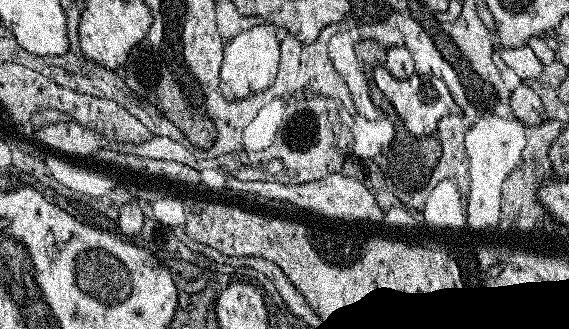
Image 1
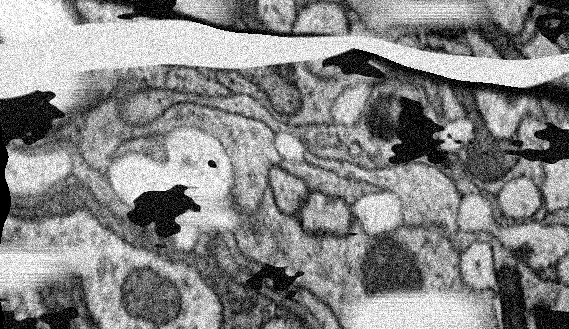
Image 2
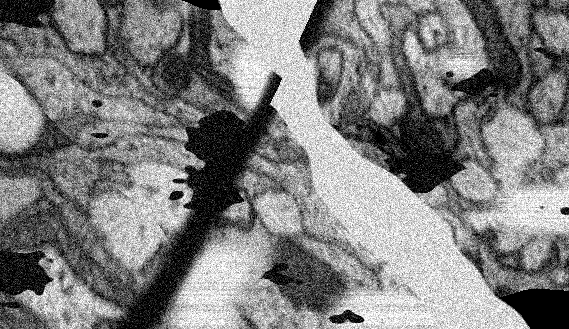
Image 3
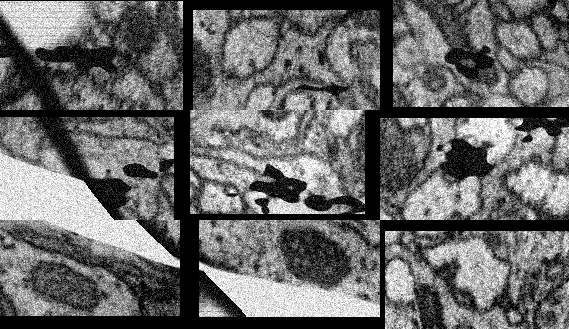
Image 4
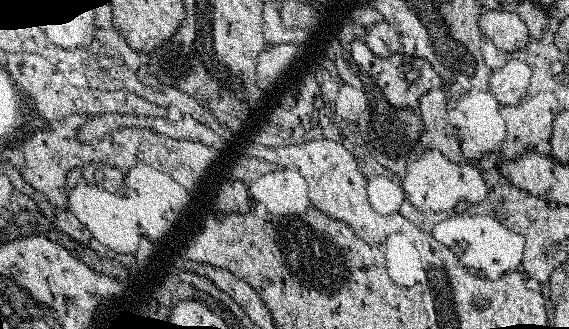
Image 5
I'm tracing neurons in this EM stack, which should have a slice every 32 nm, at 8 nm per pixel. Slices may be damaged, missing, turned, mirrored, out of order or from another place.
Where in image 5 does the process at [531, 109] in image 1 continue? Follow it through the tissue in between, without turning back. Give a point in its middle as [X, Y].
[508, 84]

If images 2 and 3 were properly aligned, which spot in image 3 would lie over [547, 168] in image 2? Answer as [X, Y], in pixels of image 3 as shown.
[490, 152]

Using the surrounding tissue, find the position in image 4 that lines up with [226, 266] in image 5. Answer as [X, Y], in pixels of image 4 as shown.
[226, 264]

